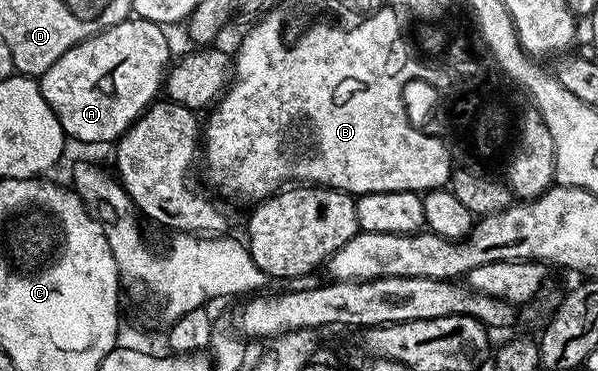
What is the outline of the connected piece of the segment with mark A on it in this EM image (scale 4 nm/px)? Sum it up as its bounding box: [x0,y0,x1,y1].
[41,21,171,145]

